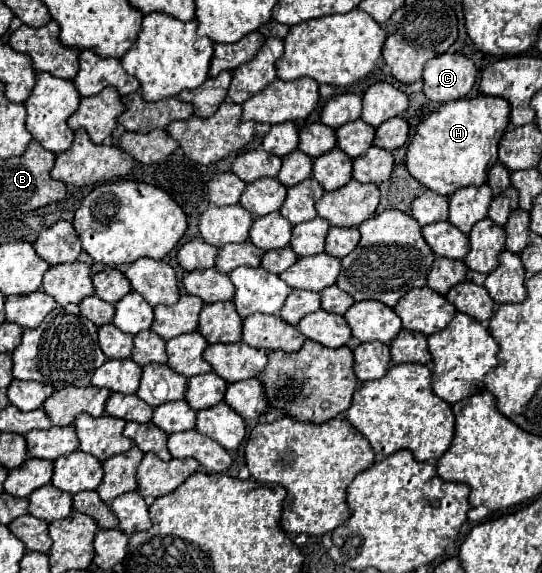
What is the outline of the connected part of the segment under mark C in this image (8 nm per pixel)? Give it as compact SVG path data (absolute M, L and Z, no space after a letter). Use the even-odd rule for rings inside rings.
M442 54L426 64L422 78L428 100L458 100L472 90L476 82L476 64L464 54Z

